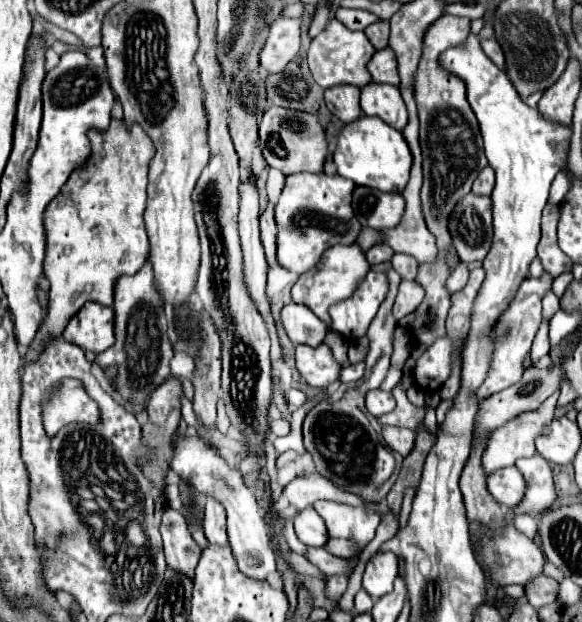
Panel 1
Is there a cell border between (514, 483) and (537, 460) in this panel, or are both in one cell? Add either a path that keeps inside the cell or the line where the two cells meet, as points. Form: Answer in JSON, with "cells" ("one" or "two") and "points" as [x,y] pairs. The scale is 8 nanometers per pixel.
{"cells":"two","points":[[515,466],[517,466],[520,474],[523,474],[523,477],[527,480],[525,498],[515,510]]}

